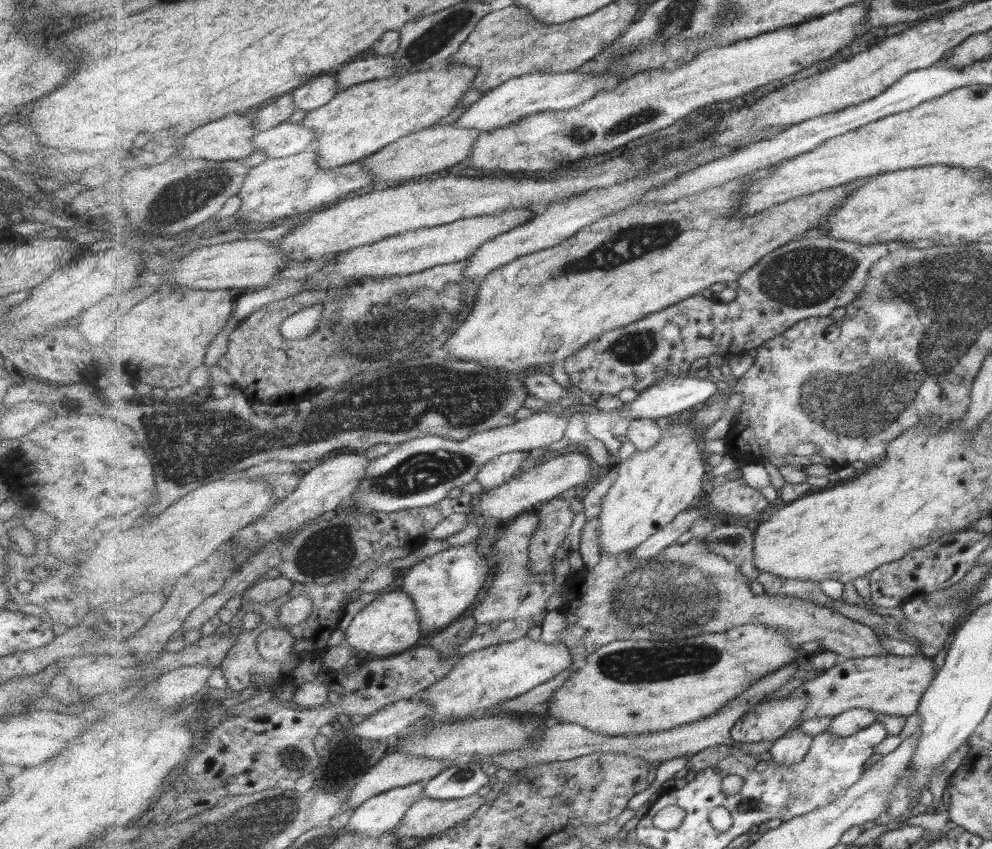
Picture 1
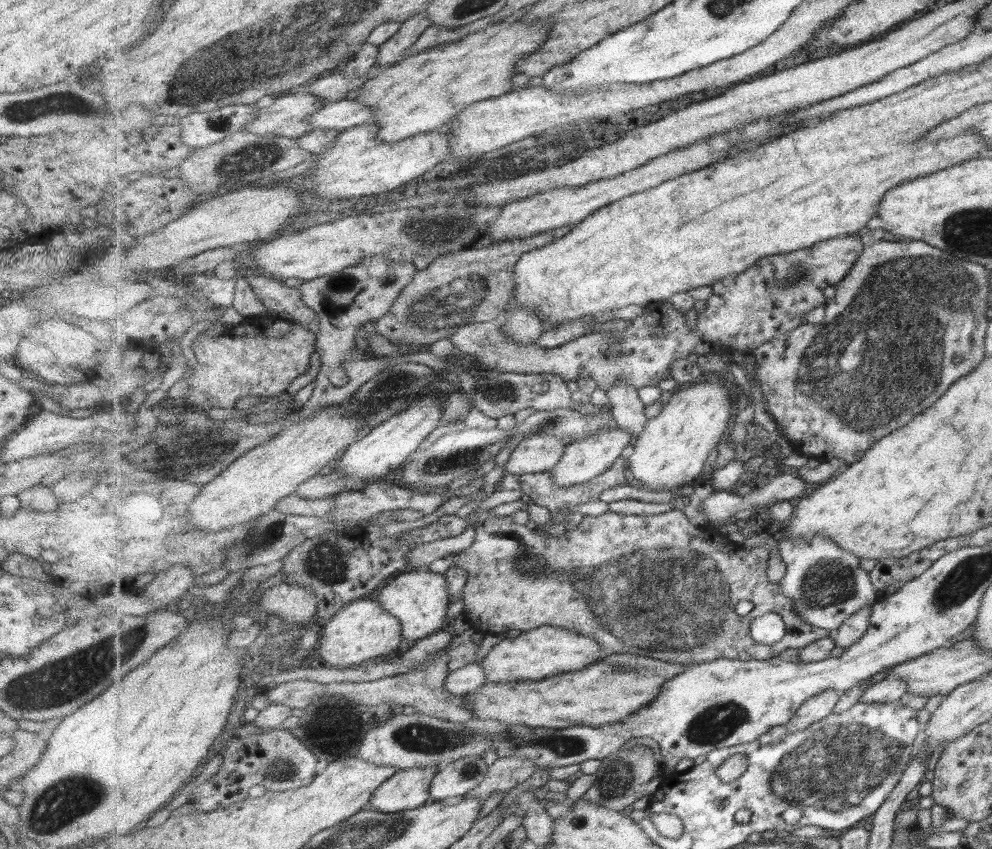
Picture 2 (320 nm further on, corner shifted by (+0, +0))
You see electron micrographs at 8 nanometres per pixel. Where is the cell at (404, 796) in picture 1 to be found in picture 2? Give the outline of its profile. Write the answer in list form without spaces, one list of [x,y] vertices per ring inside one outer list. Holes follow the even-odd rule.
[[[436,764],[398,770],[371,798],[371,809],[401,814],[422,807],[431,798],[431,783],[441,769]]]

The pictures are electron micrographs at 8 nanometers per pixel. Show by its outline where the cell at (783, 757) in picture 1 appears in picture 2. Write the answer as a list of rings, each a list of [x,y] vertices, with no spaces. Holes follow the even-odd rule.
[[[826,690],[818,695],[812,696],[807,702],[801,705],[801,708],[795,713],[795,716],[787,723],[788,732],[799,732],[806,729],[814,722],[823,720],[830,715],[839,702],[840,694],[834,690]]]

